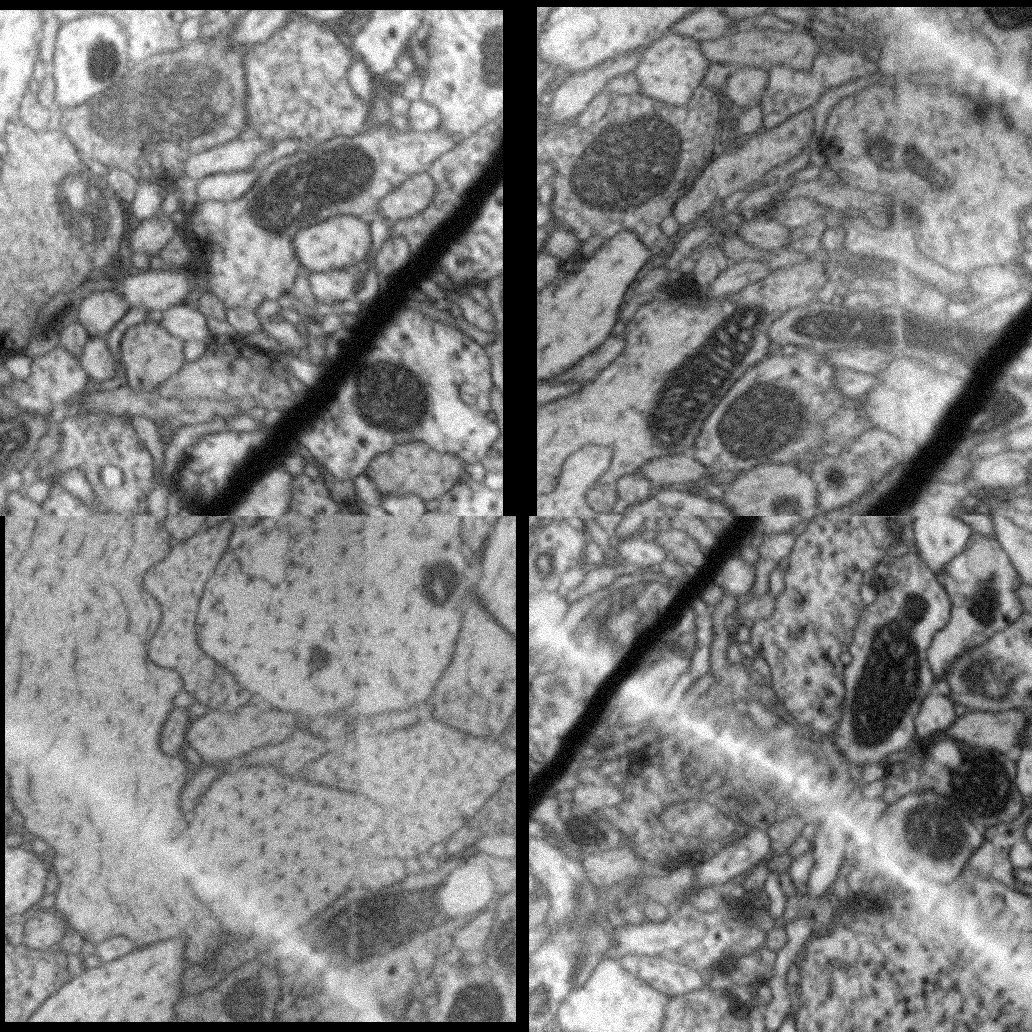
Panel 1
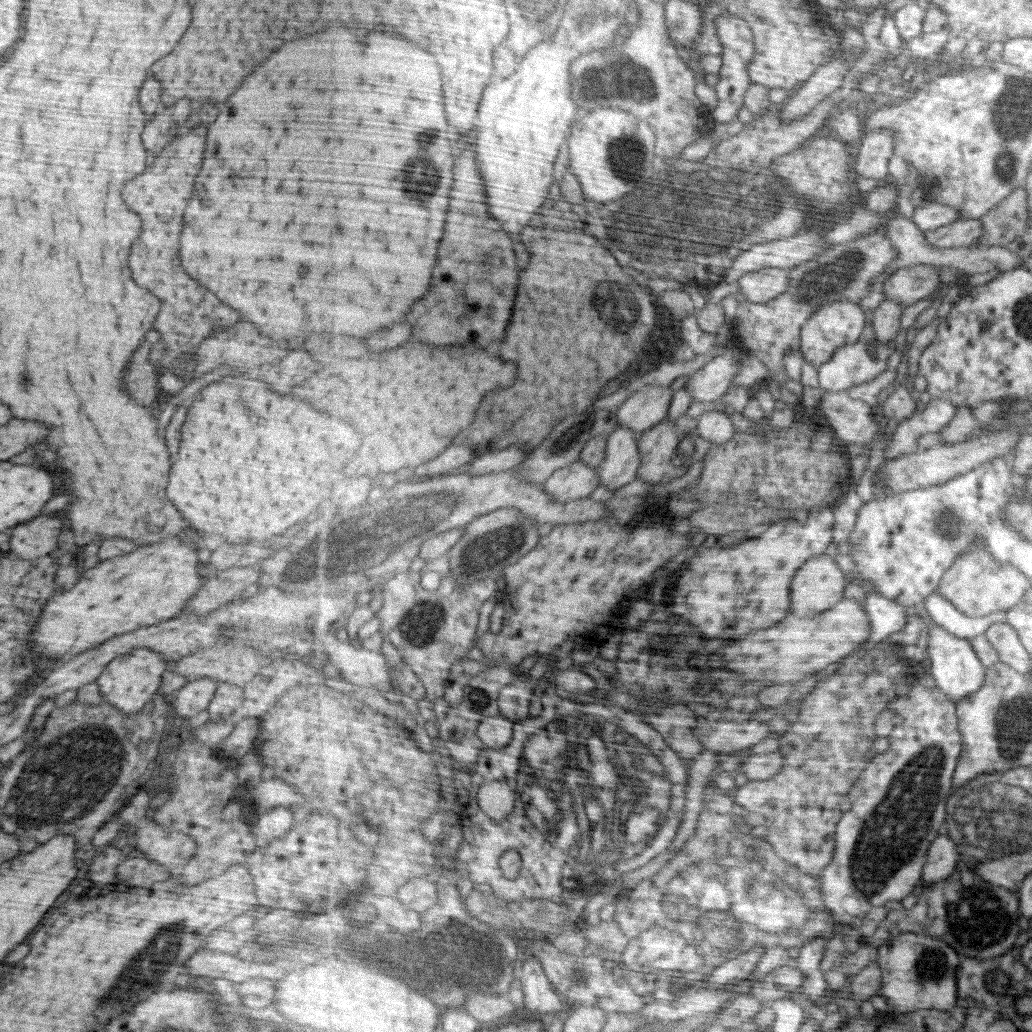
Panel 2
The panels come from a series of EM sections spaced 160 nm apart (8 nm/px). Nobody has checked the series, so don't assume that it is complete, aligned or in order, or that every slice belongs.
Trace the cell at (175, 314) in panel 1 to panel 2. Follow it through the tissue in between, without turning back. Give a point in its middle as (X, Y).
(715, 426)

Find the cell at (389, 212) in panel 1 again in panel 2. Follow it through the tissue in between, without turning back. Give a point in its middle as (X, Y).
(912, 285)

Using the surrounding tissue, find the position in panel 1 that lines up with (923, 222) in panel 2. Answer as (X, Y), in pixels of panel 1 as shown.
(430, 120)

